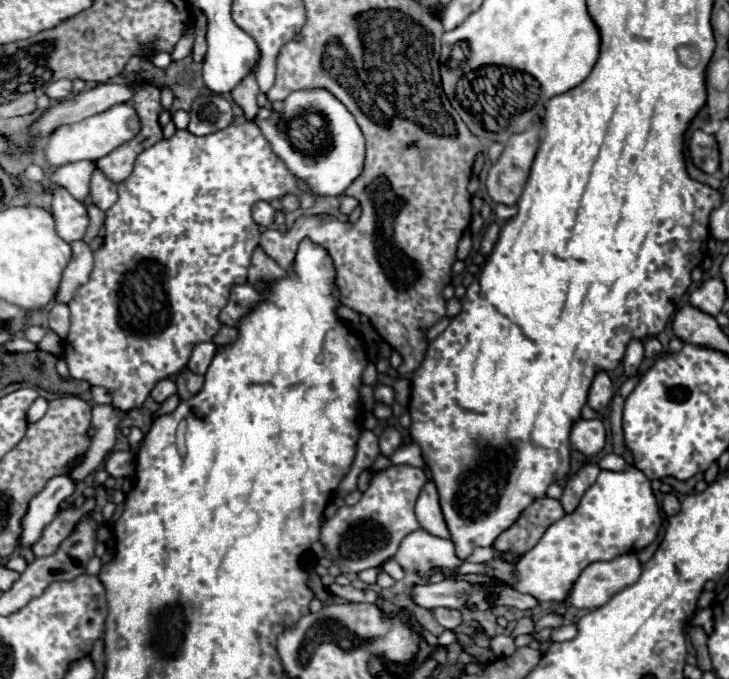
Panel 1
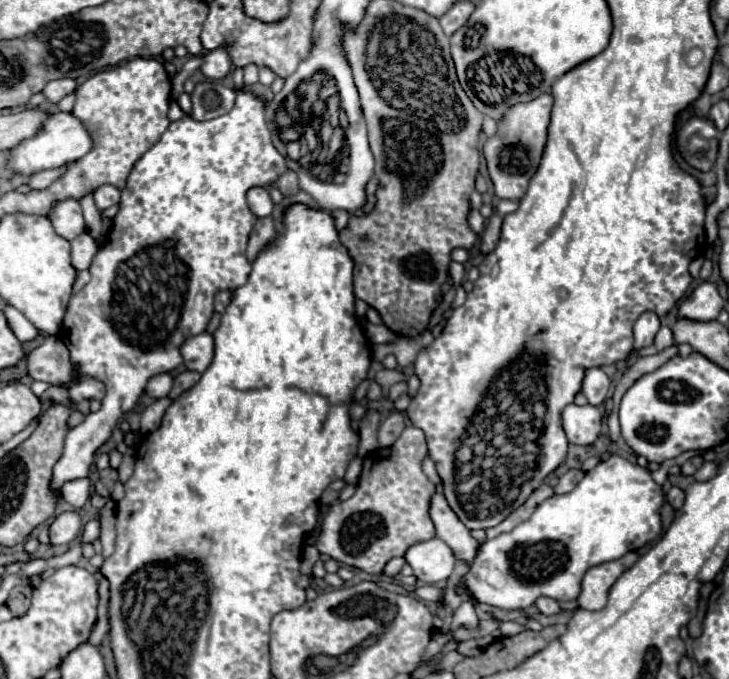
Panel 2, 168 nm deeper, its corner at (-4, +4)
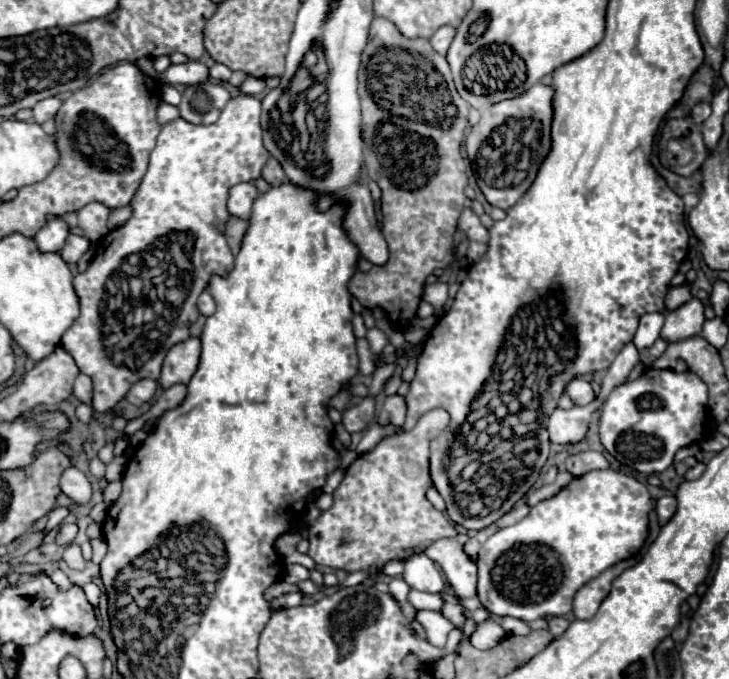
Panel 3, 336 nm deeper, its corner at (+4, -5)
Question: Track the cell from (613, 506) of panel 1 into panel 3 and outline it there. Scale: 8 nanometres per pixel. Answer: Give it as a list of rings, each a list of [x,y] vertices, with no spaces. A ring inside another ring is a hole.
[[[604,469],[590,471],[576,477],[552,499],[534,505],[520,523],[494,533],[478,553],[478,599],[492,613],[500,617],[516,617],[534,621],[540,617],[560,617],[572,611],[574,593],[598,577],[614,563],[636,555],[648,535],[648,513],[652,511],[652,497],[646,485],[620,471]]]

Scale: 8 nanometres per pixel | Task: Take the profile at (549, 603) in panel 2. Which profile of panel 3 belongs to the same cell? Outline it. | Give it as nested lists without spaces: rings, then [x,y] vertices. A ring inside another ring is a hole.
[[[550,617],[548,619],[548,625],[550,625],[550,633],[554,635],[554,637],[560,637],[566,629],[568,629],[568,621],[564,619],[564,617]]]

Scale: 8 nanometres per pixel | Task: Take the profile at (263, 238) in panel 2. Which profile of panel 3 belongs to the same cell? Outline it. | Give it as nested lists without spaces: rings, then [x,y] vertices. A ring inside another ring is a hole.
[[[230,217],[228,225],[226,225],[226,239],[228,239],[228,245],[234,255],[236,255],[236,251],[240,251],[244,231],[248,231],[248,221],[242,221],[238,217]]]

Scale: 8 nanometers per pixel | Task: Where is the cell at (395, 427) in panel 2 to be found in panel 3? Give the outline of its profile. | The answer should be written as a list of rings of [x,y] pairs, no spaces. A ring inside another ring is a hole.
[[[392,395],[392,397],[386,397],[384,407],[382,407],[380,415],[378,415],[378,423],[380,423],[382,427],[386,427],[386,425],[402,427],[402,425],[404,425],[404,415],[406,415],[404,397]]]

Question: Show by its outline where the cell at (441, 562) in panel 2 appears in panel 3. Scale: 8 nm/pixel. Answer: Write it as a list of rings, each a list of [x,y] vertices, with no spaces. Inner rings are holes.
[[[416,553],[416,555],[408,557],[404,563],[406,563],[404,581],[412,589],[426,591],[426,593],[438,593],[444,589],[442,573],[436,569],[434,561],[428,559],[424,553]]]

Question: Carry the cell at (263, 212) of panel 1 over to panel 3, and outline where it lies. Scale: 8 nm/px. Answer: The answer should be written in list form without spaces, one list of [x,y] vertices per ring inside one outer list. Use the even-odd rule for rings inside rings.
[[[254,183],[234,185],[230,189],[230,199],[228,199],[230,215],[248,221],[250,215],[252,215],[252,203],[256,201],[256,197],[258,197],[258,191],[256,191]]]

